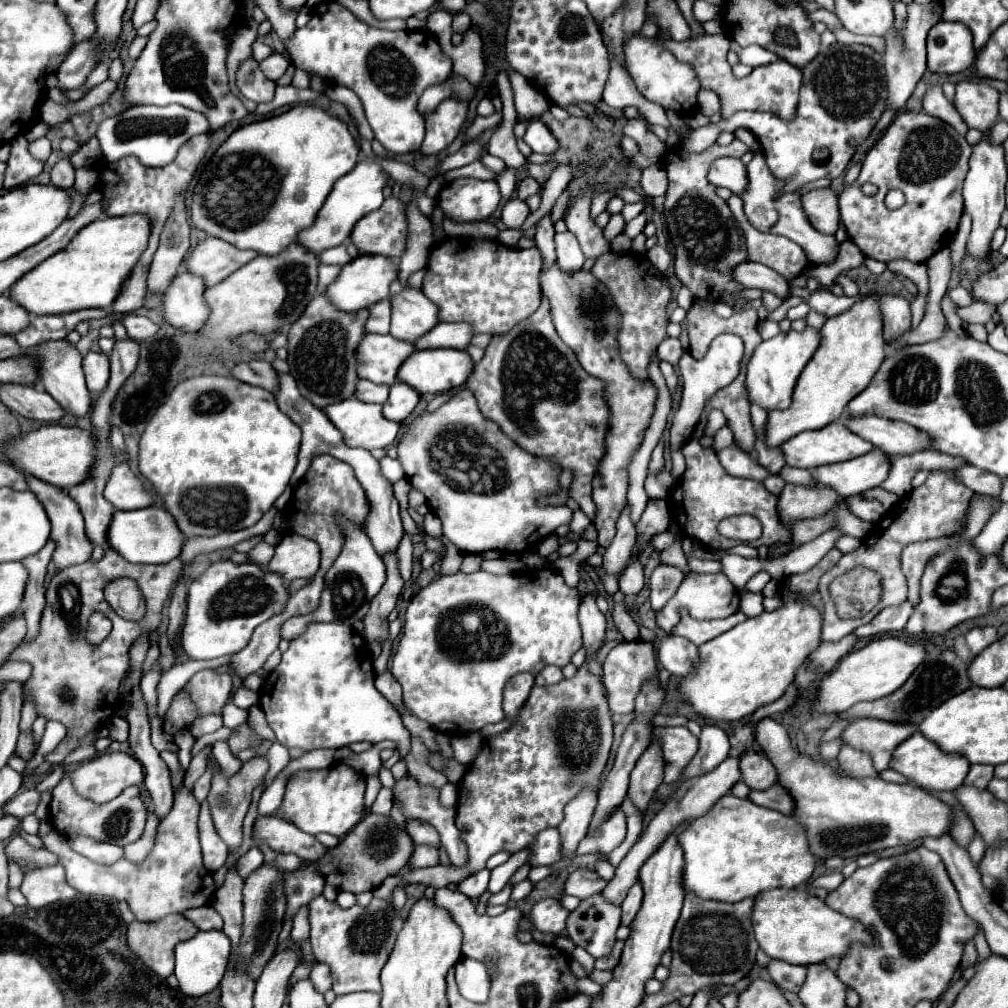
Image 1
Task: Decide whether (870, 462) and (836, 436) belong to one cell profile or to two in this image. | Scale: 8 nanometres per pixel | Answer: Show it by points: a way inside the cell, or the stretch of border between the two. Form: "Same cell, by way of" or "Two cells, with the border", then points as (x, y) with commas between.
Two cells, with the border (811, 470), (823, 465), (848, 461), (853, 459), (853, 457), (864, 455), (874, 448)

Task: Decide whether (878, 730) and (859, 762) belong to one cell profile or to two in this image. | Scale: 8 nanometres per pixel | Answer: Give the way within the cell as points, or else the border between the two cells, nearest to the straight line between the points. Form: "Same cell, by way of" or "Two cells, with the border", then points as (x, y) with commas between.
Two cells, with the border (843, 745), (857, 748), (857, 751), (870, 755), (873, 767), (877, 770), (878, 774)

